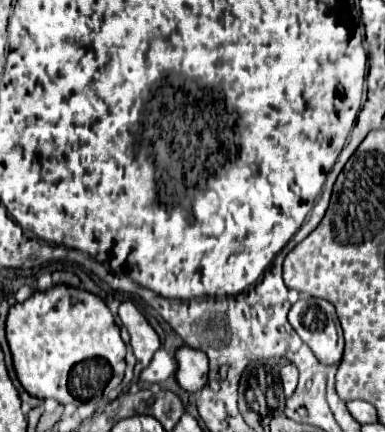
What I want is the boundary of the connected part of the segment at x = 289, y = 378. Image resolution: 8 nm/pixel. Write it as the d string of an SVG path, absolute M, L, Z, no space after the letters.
M286 363L280 369L280 379L282 379L282 387L284 387L286 397L290 397L294 393L294 389L296 389L296 383L298 383L298 369L296 369L296 365Z

